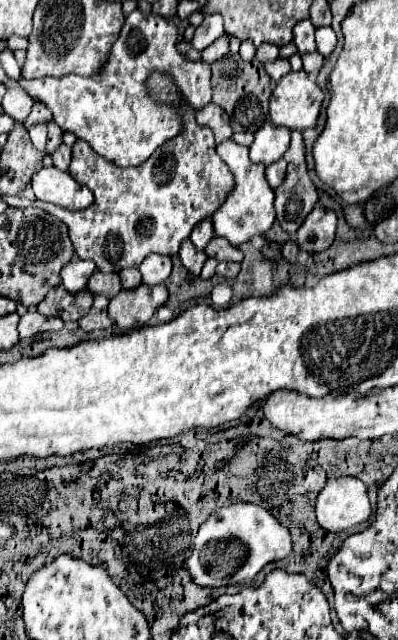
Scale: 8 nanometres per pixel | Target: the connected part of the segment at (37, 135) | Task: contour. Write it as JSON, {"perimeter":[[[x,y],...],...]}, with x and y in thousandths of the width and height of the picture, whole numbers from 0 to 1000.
{"perimeter":[[[111,194],[111,197],[80,197],[80,200],[75,200],[80,222],[85,222],[85,225],[90,225],[90,231],[101,231],[106,238],[116,234],[116,231],[111,231],[111,228],[116,228],[116,209],[121,209],[116,194]]]}

